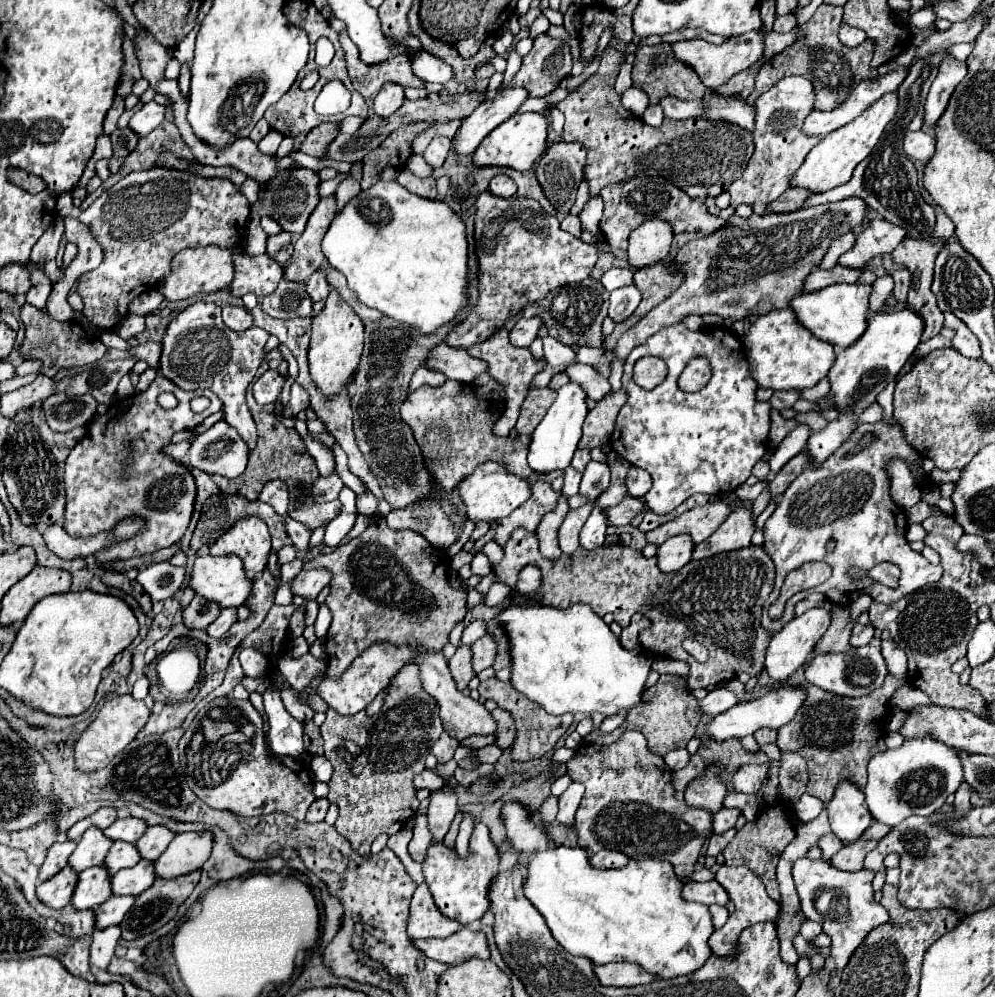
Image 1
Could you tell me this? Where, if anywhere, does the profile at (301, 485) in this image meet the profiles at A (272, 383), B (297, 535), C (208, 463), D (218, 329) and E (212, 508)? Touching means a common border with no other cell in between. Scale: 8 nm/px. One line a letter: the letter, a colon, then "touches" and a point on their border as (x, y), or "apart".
A: touches (252, 391)
B: touches (301, 523)
C: touches (235, 476)
D: touches (250, 410)
E: touches (239, 495)

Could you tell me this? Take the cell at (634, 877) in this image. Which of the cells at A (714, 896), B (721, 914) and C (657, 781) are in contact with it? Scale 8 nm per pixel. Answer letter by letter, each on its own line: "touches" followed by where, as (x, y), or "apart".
A: touches (689, 900)
B: touches (711, 917)
C: touches (659, 859)

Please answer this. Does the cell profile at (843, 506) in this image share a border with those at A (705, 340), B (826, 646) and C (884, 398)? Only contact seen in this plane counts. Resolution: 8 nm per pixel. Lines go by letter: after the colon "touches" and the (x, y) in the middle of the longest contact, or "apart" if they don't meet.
A: apart
B: touches (839, 604)
C: touches (887, 423)

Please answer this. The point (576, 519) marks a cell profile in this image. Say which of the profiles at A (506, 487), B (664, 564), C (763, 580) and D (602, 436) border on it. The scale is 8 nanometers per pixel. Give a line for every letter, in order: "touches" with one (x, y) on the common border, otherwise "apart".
A: apart
B: apart
C: touches (571, 552)
D: apart

